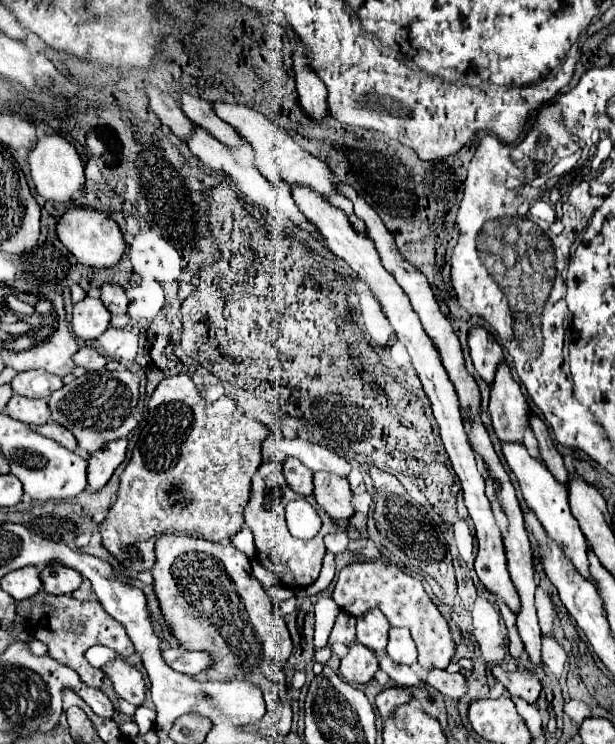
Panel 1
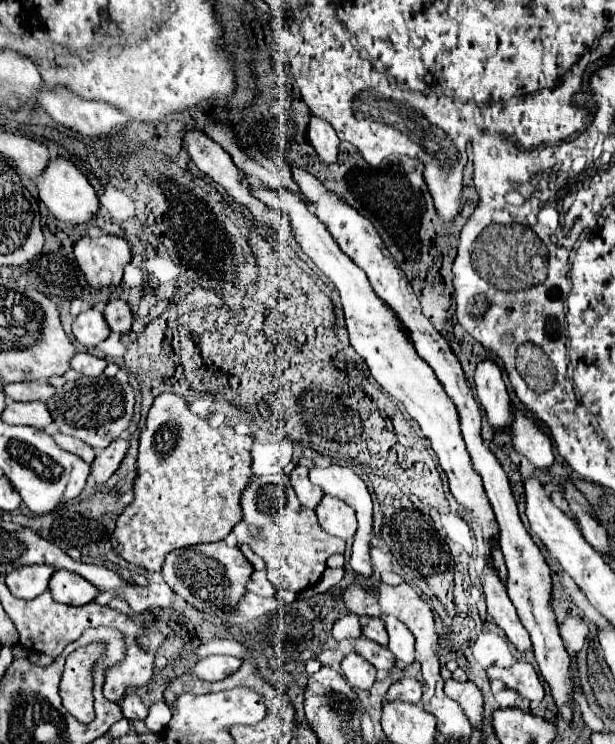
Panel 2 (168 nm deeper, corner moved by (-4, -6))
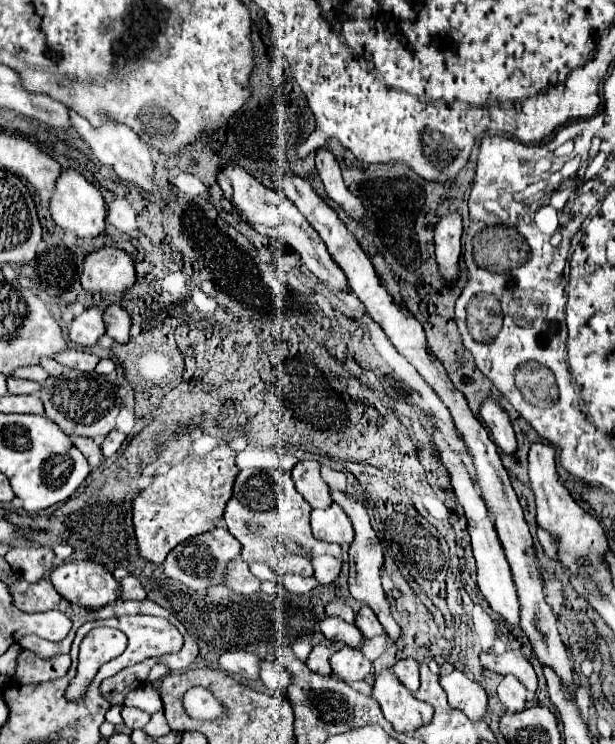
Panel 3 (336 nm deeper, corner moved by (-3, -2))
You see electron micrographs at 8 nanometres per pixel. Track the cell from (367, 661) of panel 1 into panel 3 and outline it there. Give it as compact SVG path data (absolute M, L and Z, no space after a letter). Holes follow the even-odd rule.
M341 648L331 656L333 672L343 680L365 680L371 674L371 662L361 650Z

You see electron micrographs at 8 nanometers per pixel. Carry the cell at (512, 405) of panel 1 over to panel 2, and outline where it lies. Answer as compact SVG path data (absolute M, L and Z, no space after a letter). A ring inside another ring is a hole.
M514 410L514 422L510 426L514 448L524 454L536 470L550 470L554 464L552 440L522 412Z

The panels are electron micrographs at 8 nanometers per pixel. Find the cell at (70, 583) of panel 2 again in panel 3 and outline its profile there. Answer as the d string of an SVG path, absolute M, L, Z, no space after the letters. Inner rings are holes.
M67 562L57 566L49 576L53 588L69 602L85 608L101 608L117 600L117 582L113 574L95 562Z

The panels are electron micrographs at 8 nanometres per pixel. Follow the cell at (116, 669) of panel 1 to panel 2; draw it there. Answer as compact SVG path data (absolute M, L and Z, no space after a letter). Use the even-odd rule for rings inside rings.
M130 692L130 694L124 696L120 708L122 708L122 716L124 716L126 720L130 720L130 722L134 722L134 720L144 720L144 718L148 716L148 708L146 708L144 702L140 700L140 696L134 694L134 692Z

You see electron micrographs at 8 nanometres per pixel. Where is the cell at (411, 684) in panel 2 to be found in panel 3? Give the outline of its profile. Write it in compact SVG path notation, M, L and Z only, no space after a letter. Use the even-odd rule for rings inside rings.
M405 658L405 660L399 660L395 666L393 666L393 674L399 678L399 682L409 688L411 692L417 692L419 690L419 664L413 660L413 658Z

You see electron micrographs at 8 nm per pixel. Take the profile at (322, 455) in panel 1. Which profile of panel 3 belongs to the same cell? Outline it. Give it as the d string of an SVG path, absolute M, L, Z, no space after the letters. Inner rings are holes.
M329 490L329 492L331 492L333 502L337 502L337 504L347 512L347 516L351 518L353 528L355 528L355 540L351 542L351 548L349 548L349 568L351 568L351 570L349 570L349 592L351 592L353 598L355 598L355 592L357 592L357 598L355 598L355 600L367 604L367 606L375 612L375 616L379 618L379 622L381 622L381 626L385 628L387 636L389 636L393 642L397 642L399 636L401 636L401 628L399 628L397 622L393 620L389 600L387 600L387 596L385 596L385 592L383 592L383 588L381 588L379 568L381 568L381 564L383 564L383 548L381 548L381 542L379 542L375 530L371 528L367 508L365 508L365 504L363 504L357 496L353 496L353 494L349 494L349 492L339 492L339 490Z

